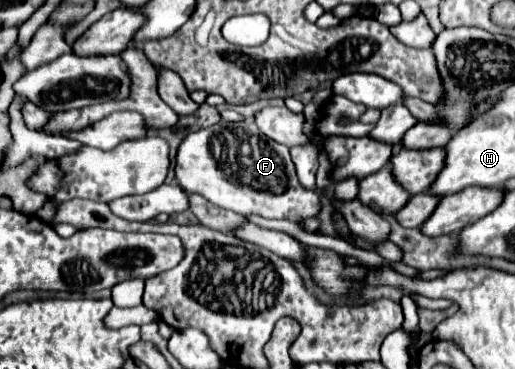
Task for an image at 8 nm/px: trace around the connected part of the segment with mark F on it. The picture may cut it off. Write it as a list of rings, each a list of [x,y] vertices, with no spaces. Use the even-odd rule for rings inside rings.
[[[254,121],[204,127],[190,133],[176,155],[176,179],[188,193],[198,193],[210,203],[238,215],[262,215],[268,219],[302,221],[320,211],[320,197],[314,189],[300,185],[288,147],[266,139]]]

